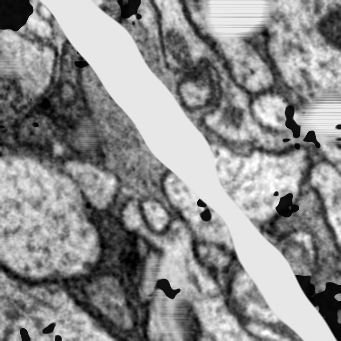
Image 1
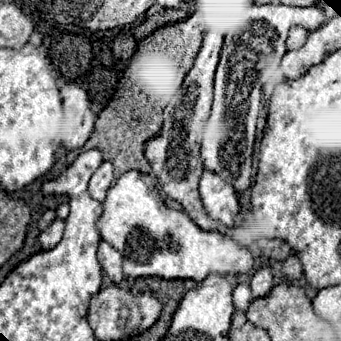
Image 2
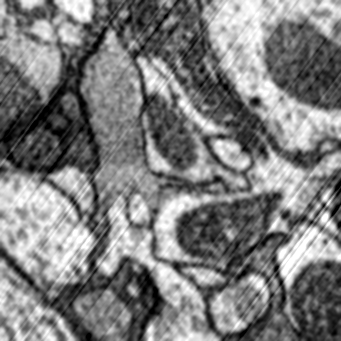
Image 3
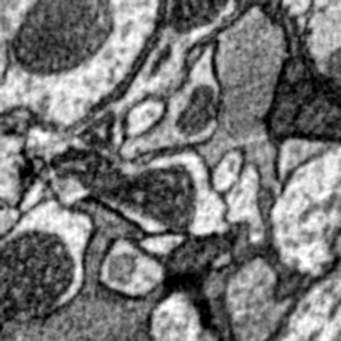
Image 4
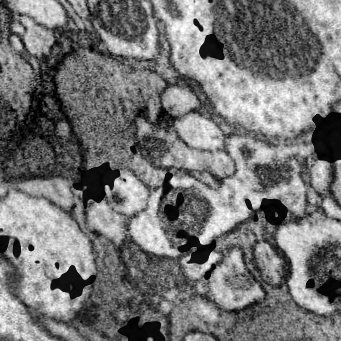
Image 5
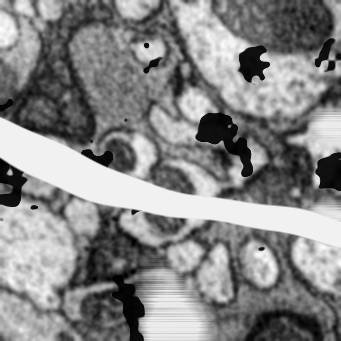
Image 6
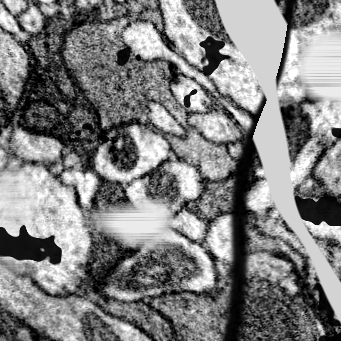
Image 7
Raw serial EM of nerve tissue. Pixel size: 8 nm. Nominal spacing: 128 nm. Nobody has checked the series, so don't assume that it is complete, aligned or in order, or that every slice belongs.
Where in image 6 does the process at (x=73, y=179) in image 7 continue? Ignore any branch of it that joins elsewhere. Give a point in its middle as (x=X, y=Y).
(x=85, y=219)

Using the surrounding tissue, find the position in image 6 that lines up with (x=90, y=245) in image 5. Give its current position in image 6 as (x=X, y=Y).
(x=78, y=243)

